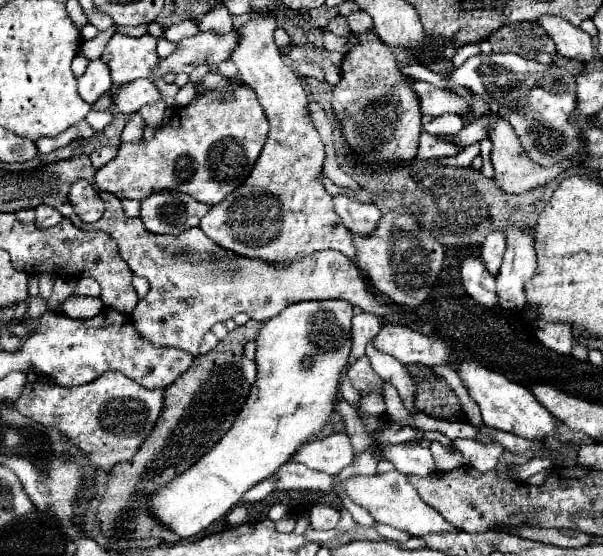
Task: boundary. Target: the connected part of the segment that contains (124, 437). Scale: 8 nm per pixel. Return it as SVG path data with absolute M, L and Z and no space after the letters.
M116 371L104 373L92 383L78 387L60 387L50 381L26 385L24 395L16 401L22 415L52 425L68 435L92 461L94 467L110 471L116 463L132 459L144 439L152 433L164 407L164 389L146 389Z

